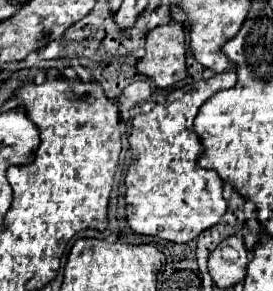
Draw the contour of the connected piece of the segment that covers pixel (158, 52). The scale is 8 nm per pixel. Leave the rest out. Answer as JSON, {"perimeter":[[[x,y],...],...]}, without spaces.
{"perimeter":[[[169,22],[149,30],[145,58],[137,62],[139,74],[151,78],[159,88],[169,88],[187,76],[185,66],[185,24]]]}

